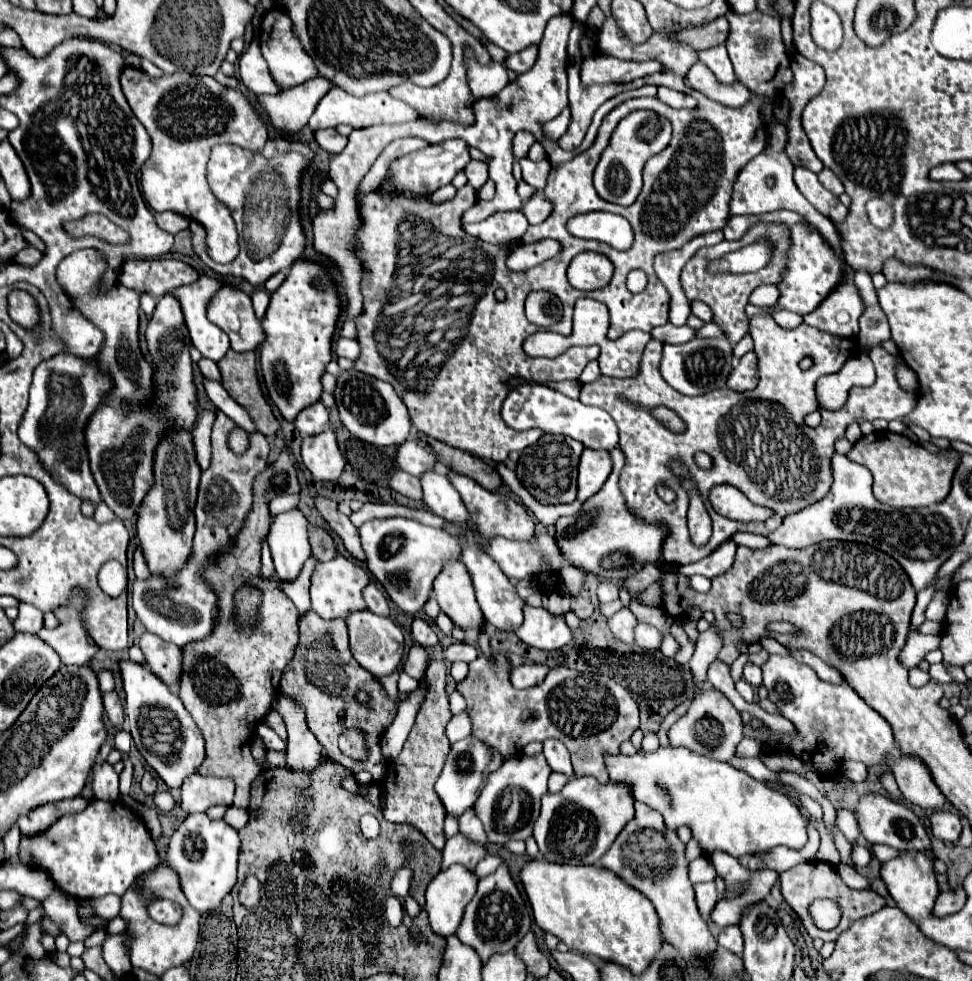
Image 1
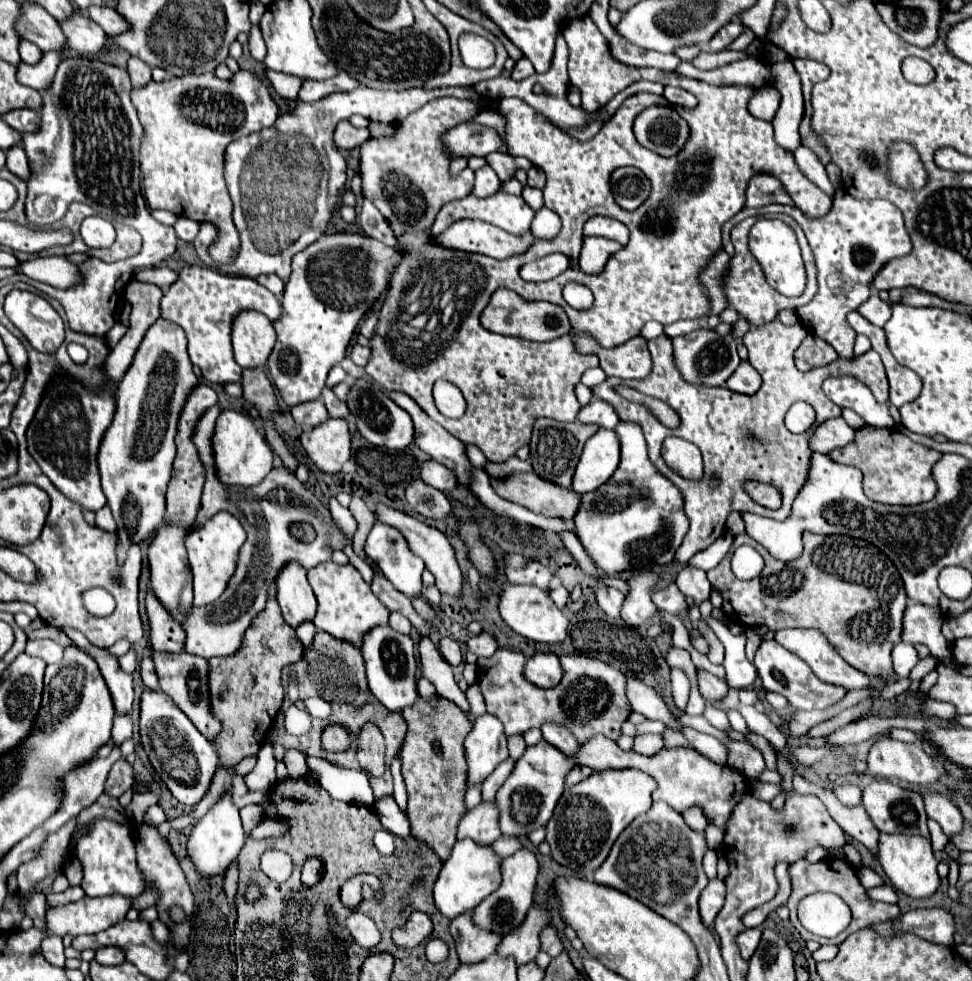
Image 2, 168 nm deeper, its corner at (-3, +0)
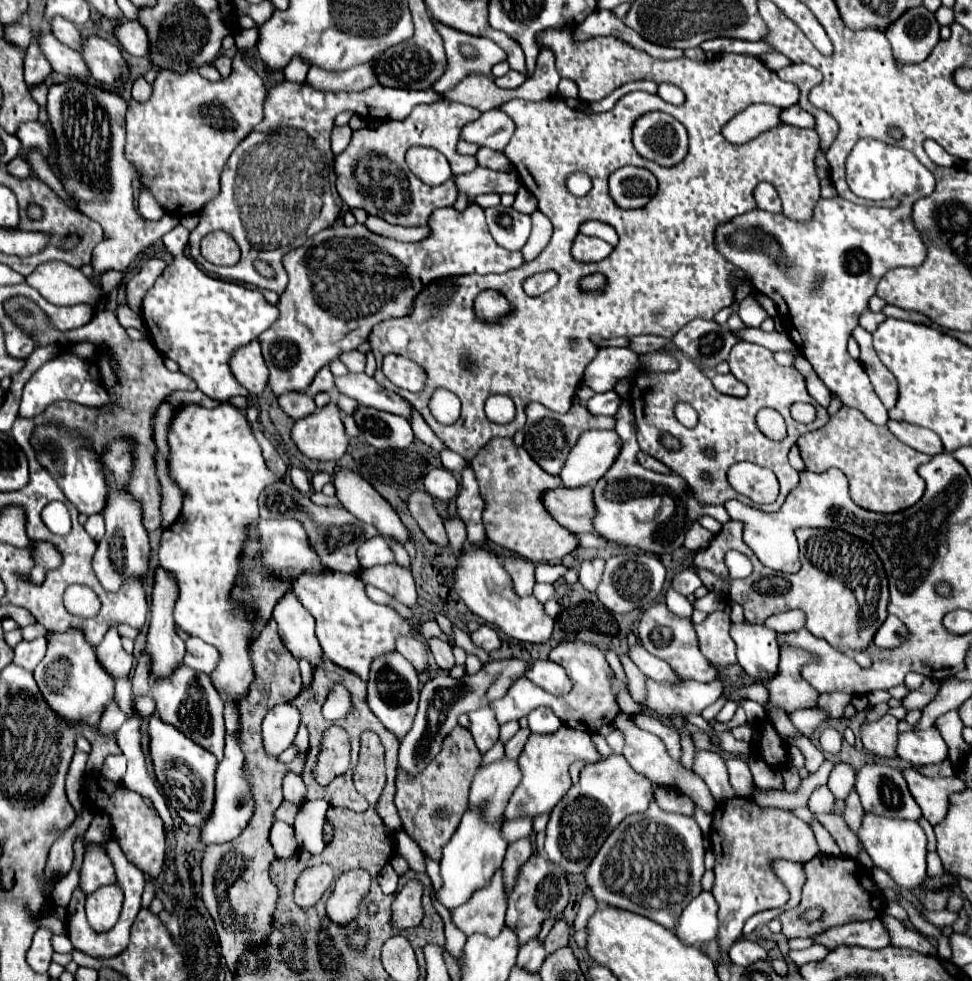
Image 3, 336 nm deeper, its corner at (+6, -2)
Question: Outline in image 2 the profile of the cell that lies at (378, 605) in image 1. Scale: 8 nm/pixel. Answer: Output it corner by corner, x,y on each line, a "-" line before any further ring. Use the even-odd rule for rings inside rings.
393,612
393,614
389,616
389,626
391,626
393,630
401,632
401,634
411,634
411,630
413,630
411,622
409,622
405,616
397,614
397,612

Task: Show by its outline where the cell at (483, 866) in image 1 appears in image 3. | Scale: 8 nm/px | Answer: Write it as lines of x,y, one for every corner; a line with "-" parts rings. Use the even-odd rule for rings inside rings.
518,818
514,822
504,822
500,832
508,844
512,844
520,838
526,838
532,832
532,818

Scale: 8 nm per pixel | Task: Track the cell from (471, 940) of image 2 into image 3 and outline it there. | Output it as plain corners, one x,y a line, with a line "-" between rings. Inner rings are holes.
498,870
490,886
478,890
478,894
470,898
470,902
452,910
452,922
466,936
480,932
494,938
504,928
504,914
506,914
506,900
502,890
502,872

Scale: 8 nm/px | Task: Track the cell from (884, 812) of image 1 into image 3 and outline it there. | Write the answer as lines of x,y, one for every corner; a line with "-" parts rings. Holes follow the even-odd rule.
862,766
856,774
856,792
870,814
900,820
918,820
922,816
904,776
890,766

